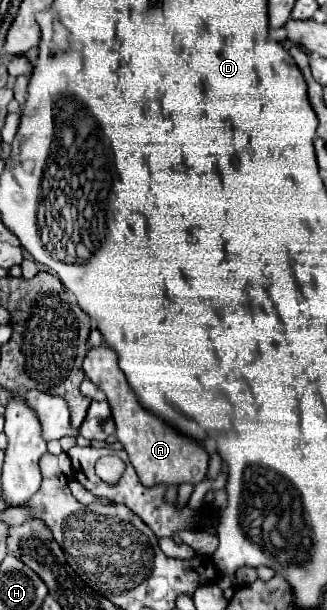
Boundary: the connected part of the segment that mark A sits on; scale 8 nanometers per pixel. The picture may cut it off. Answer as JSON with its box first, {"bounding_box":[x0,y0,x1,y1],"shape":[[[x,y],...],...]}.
{"bounding_box":[84,346,208,488],"shape":[[[108,346],[88,350],[84,358],[84,372],[108,396],[112,418],[116,424],[116,438],[128,452],[130,464],[136,468],[140,484],[144,484],[146,488],[156,484],[180,486],[198,484],[206,478],[208,452],[204,450],[204,446],[180,436],[176,430],[172,430],[168,424],[164,424],[160,418],[152,416],[138,404],[136,394],[130,388],[124,372],[118,368],[116,352],[112,352]]]}

